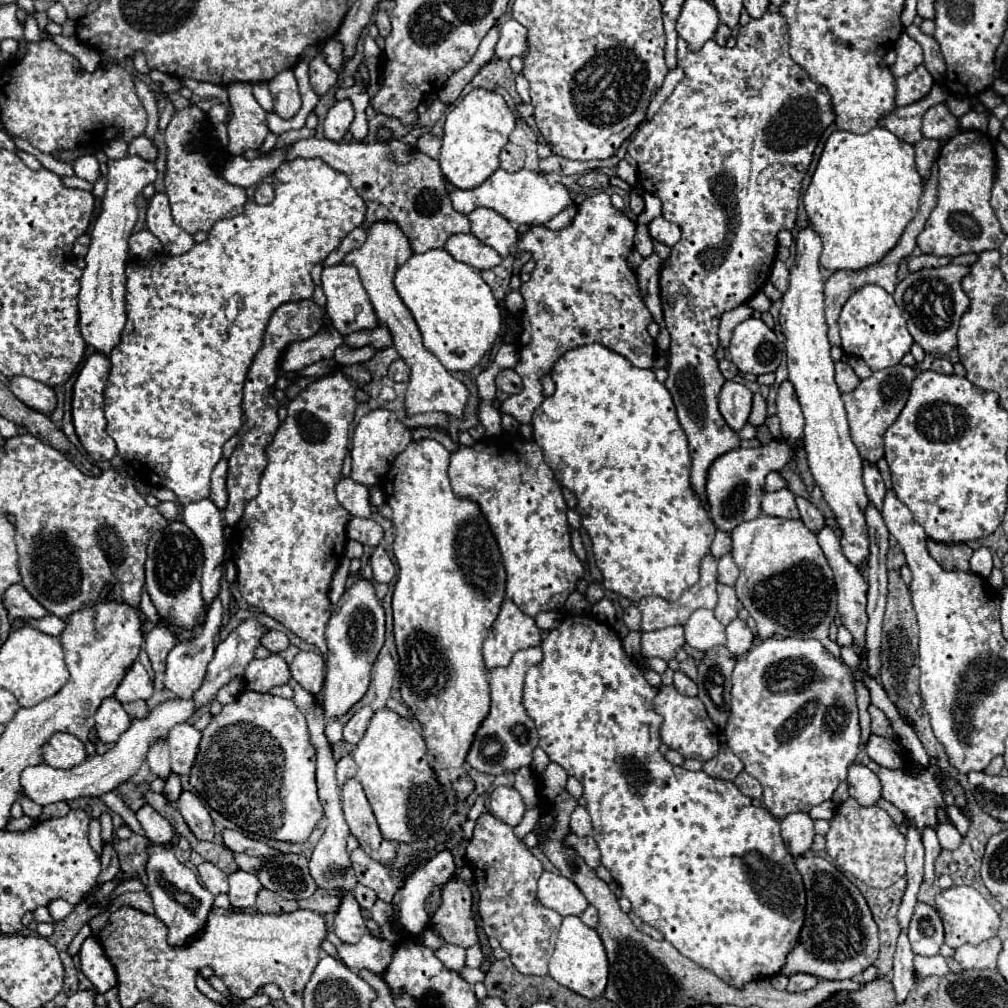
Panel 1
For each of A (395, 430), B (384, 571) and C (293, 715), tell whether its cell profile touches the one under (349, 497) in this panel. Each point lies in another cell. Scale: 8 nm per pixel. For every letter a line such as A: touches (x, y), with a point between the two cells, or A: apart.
A: touches (357, 480)
B: apart
C: apart

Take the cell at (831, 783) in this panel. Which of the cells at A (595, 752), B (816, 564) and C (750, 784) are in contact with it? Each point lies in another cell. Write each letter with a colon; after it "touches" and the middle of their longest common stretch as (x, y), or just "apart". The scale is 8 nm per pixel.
A: touches (770, 813)
B: touches (800, 638)
C: touches (756, 780)

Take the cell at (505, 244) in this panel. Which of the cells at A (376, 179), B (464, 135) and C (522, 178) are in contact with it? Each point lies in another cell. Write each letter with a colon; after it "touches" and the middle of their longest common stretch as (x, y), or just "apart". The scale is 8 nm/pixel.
A: touches (470, 224)
B: apart
C: touches (496, 212)

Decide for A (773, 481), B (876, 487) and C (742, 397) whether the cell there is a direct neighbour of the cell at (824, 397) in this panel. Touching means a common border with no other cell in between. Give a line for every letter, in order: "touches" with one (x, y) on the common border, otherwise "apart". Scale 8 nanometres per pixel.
A: apart
B: touches (863, 482)
C: apart

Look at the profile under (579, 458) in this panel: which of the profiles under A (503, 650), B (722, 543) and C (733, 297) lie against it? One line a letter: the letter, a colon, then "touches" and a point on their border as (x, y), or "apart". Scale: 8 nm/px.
A: apart
B: touches (712, 540)
C: touches (689, 474)

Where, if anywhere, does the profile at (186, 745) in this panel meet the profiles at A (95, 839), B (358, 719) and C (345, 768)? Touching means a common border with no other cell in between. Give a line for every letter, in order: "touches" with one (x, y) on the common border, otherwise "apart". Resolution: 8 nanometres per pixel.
A: apart
B: apart
C: apart

